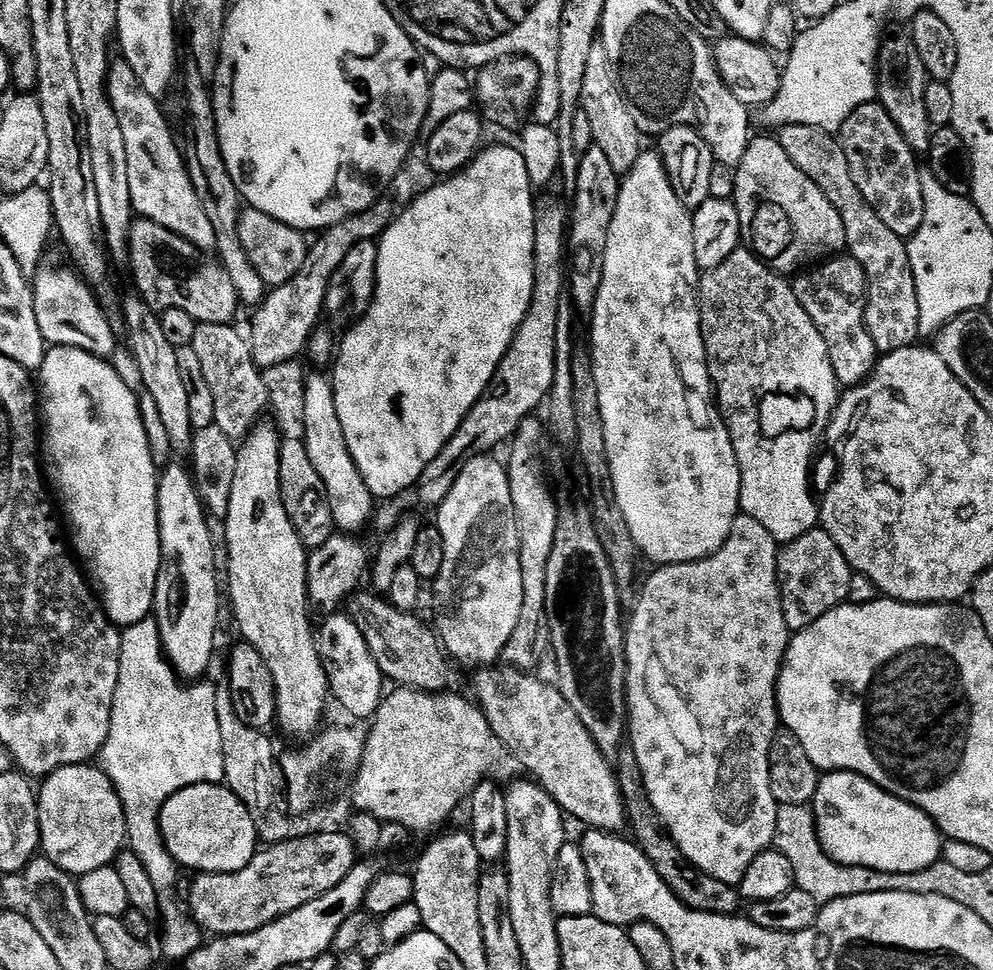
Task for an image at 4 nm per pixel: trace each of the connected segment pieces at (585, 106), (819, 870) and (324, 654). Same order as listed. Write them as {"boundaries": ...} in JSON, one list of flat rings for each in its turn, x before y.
{"boundaries":[[[588,74,583,80,578,101,580,108,587,113,588,132,591,132,597,143,595,144,597,149,606,156,608,168,615,175,625,175,640,156,642,145,640,145,640,132,620,78,614,74,610,78]],[[802,804,798,806,780,805,774,848,786,858,790,858,790,866,794,870,796,879,796,888,813,896,821,905,847,896,897,891,897,881,885,876,882,872,875,872,869,868,848,868,844,864,831,860,820,844,816,833,816,816,811,807]],[[347,614,326,617,320,624,320,632,318,628,318,644,331,699,336,699,350,715,367,721,378,710,386,677,380,671,378,662,374,662,366,640,362,638,352,617]]]}

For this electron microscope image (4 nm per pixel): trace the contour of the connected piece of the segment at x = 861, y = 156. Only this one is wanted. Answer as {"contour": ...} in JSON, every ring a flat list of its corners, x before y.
{"contour":[[879,103,859,106,842,129,841,148,850,164,854,186,866,202,902,238,912,237,924,221,922,202,922,168,916,165,917,153,906,142,902,130]]}

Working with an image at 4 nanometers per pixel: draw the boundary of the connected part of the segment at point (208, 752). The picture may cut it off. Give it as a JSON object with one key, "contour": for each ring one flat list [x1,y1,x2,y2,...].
{"contour":[[144,626,127,629,128,637,125,638,124,649,120,652,120,685,116,688,116,701,108,712,108,733,104,736,98,761,100,771,114,789,118,800,128,800,128,804,132,804,136,796,144,800,148,791,159,784,171,786,207,781,218,760,211,722,204,713,201,697,196,697,190,689,183,688,176,681,177,673,162,655,155,633,140,627]]}

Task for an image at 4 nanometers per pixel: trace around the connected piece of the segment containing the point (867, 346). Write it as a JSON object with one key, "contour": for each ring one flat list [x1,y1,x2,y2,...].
{"contour":[[840,254,797,275,791,286,798,302,802,302,802,310,810,314,814,326,818,326,818,334,822,334,826,342,837,385,847,389,862,383,864,379,867,381,878,363,878,340,868,329,866,320,868,275,864,273,863,266,852,255]]}

